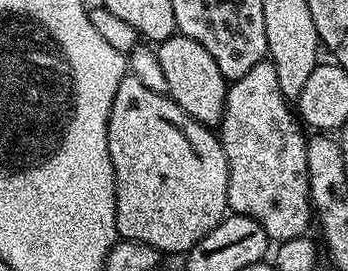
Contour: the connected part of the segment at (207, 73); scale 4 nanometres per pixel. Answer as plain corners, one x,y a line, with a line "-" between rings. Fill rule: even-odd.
174,33
167,41
163,41
156,48
159,57
159,65
163,65
163,77
167,77
167,95
177,106
183,108
196,123
201,123
210,129
216,128
216,123
225,115
225,86
227,80
223,72
219,69
219,65
215,65
215,57
211,57
211,53
207,53
207,49
203,49
203,45
199,45
199,41
195,41
191,37
180,33

